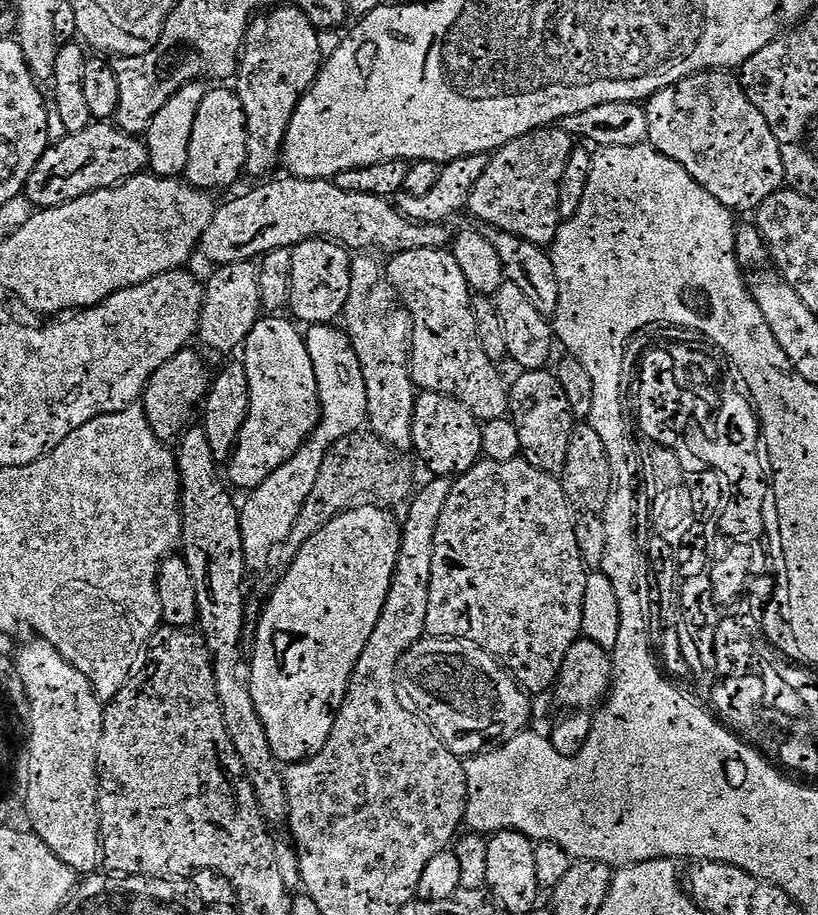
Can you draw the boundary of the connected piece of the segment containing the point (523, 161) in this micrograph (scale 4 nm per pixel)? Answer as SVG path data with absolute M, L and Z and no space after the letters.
M560 126L535 128L530 134L510 141L489 159L486 170L482 170L482 178L478 178L472 191L470 212L493 224L493 229L520 236L532 244L550 246L562 223L560 183L573 149L574 137Z

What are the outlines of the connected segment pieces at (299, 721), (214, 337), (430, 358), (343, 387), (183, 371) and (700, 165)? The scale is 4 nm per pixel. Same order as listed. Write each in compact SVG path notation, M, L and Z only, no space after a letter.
M372 508L355 512L355 515L342 518L334 517L334 521L335 524L331 524L327 531L314 533L304 540L306 542L301 546L300 553L296 556L296 564L300 568L292 568L285 574L284 581L277 586L276 593L273 594L272 601L268 604L268 616L262 617L260 625L256 628L256 645L252 648L252 658L250 656L253 704L257 708L261 722L264 723L269 745L272 747L276 759L280 762L285 762L285 760L290 760L289 762L309 760L326 746L331 730L335 726L337 713L343 709L346 703L348 688L352 681L356 663L363 653L364 647L367 646L368 639L373 634L380 616L385 615L386 605L389 603L388 592L391 590L392 577L395 574L396 563L399 562L399 554L402 551L402 545L400 545L402 534L396 530L396 525L392 524L387 515L373 511Z
M243 260L241 263L221 265L217 272L206 282L204 305L200 313L198 338L203 344L216 352L236 351L243 345L262 314L260 264L253 260Z
M419 248L397 252L389 260L392 261L386 266L388 280L396 288L400 303L407 308L418 329L418 370L412 373L416 388L425 392L441 392L444 396L460 400L481 422L505 419L510 412L510 388L506 382L504 385L499 370L492 365L492 360L480 341L480 328L476 325L476 312L472 309L474 292L453 253L444 248Z
M318 324L309 327L306 332L310 358L314 362L314 370L318 378L318 390L320 391L320 407L322 420L325 425L332 424L332 438L337 441L346 438L352 432L361 431L368 420L367 388L361 379L360 363L356 359L355 350L352 348L351 338L346 331L332 324Z
M187 347L174 354L174 358L167 360L148 379L148 387L144 389L142 407L148 416L148 424L152 427L152 433L165 442L179 441L186 431L186 425L189 423L187 420L191 418L192 411L205 403L208 394L210 387L208 368L204 365L203 358L192 351L191 347Z
M728 70L695 72L694 75L685 76L676 84L648 97L647 143L662 154L674 158L707 192L714 194L714 198L718 198L722 206L737 213L751 213L760 207L764 199L770 198L785 187L786 177L780 144L776 140L774 130L768 124L768 119L763 116L762 110L752 104L745 85L739 84L732 76L735 75Z

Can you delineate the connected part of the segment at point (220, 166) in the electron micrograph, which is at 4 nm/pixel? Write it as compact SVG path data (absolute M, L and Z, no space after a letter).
M216 86L213 90L205 91L202 102L194 118L192 145L188 151L187 183L201 189L207 189L208 180L228 180L232 176L232 168L228 165L228 156L237 148L238 153L244 154L249 144L247 116L237 93L228 86Z

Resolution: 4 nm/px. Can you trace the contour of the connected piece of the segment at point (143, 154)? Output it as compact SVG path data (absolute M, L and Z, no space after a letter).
M93 122L80 133L65 135L65 140L57 144L55 141L49 146L30 174L26 199L40 210L57 208L66 202L89 196L91 192L114 188L131 176L141 175L149 167L147 143L111 126L108 122Z

